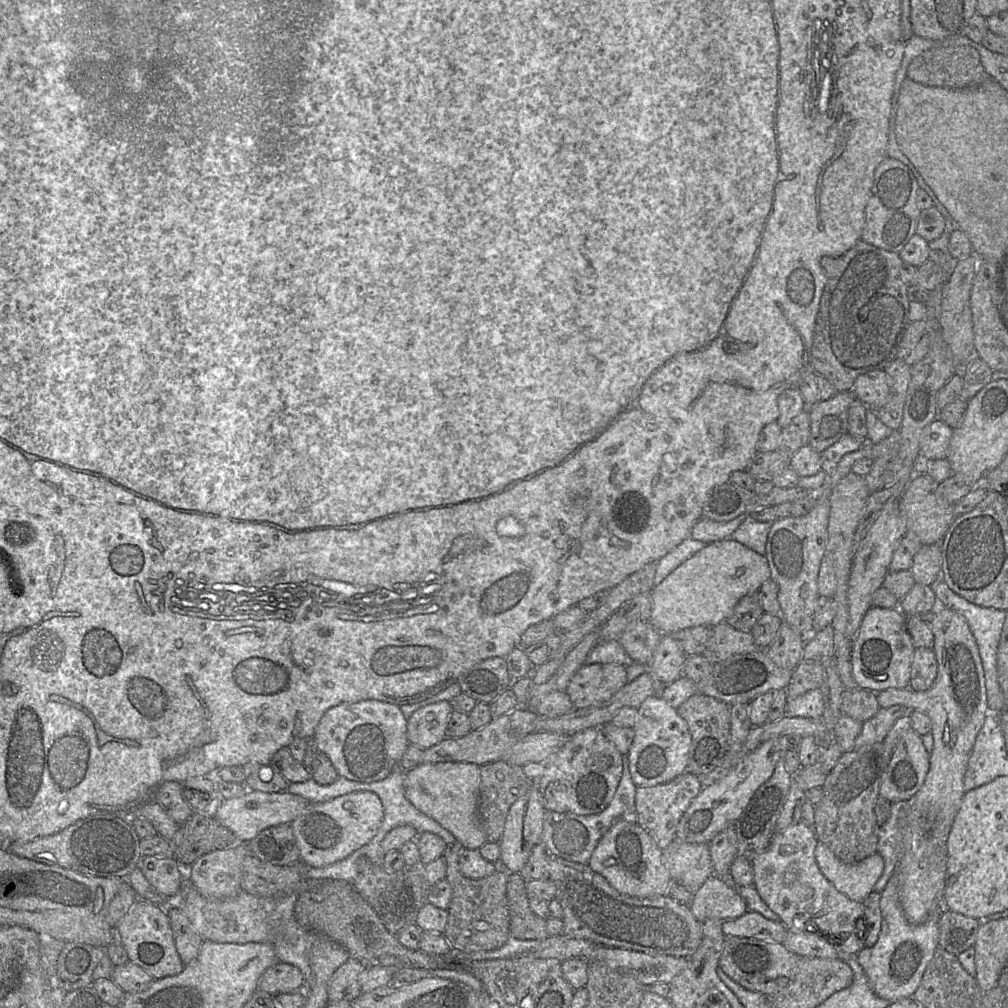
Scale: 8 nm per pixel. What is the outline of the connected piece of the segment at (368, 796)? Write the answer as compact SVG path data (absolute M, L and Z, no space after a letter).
M369 791L312 803L290 823L299 848L300 861L307 867L320 868L347 858L374 838L383 818L384 808L380 798Z

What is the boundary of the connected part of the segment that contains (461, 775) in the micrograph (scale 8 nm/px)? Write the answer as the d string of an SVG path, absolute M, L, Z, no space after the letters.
M421 763L405 776L407 799L419 811L449 831L465 849L478 850L487 843L478 815L480 766L473 763Z

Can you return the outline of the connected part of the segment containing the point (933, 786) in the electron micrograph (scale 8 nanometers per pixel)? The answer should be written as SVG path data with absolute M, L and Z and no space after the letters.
M941 605L932 612L932 650L937 662L937 675L933 683L924 691L914 691L909 687L887 688L876 693L876 700L880 708L900 705L907 711L919 710L930 718L933 749L929 757L929 770L920 789L906 803L913 808L924 809L932 824L933 836L945 840L961 804L963 776L988 706L979 650L965 618Z

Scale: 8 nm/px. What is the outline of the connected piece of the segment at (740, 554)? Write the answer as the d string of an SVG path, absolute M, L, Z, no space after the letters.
M719 540L706 544L704 548L674 569L659 585L649 592L651 595L651 614L649 622L661 633L673 632L695 627L713 627L725 622L734 606L746 594L758 591L770 579L770 569L765 555L759 555L734 540Z

